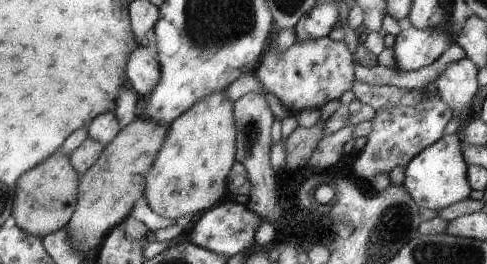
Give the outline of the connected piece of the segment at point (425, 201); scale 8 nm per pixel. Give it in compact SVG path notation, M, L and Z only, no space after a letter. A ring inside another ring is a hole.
M457 134L443 135L441 139L423 148L405 166L403 186L421 208L442 211L471 194L469 165L463 156L462 140Z

